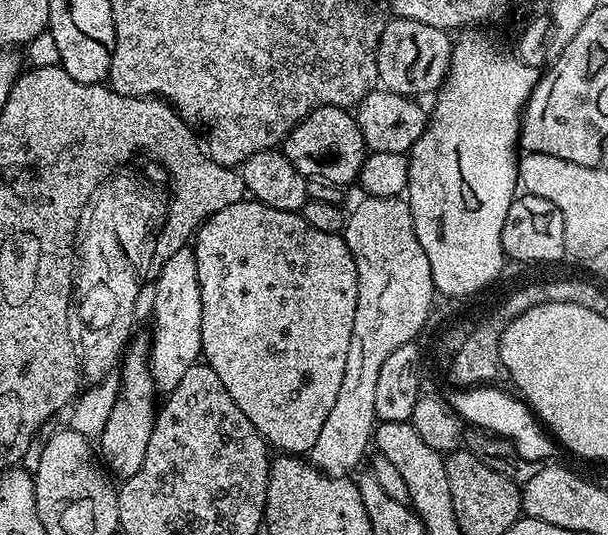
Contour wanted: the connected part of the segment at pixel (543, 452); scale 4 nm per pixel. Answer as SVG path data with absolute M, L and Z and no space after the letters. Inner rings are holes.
M490 385L459 388L455 390L455 393L450 393L447 399L464 423L472 427L483 428L494 435L504 436L519 446L529 444L529 448L520 449L522 457L526 460L539 464L554 459L557 450L559 451L558 443L546 432L538 417L531 411L530 405L514 393L511 395L498 388Z

